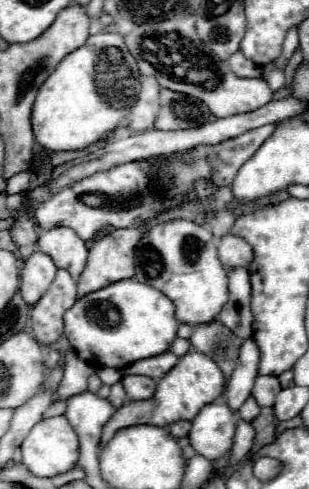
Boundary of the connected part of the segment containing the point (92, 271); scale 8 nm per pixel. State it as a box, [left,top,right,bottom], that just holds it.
[77,227,141,297]

